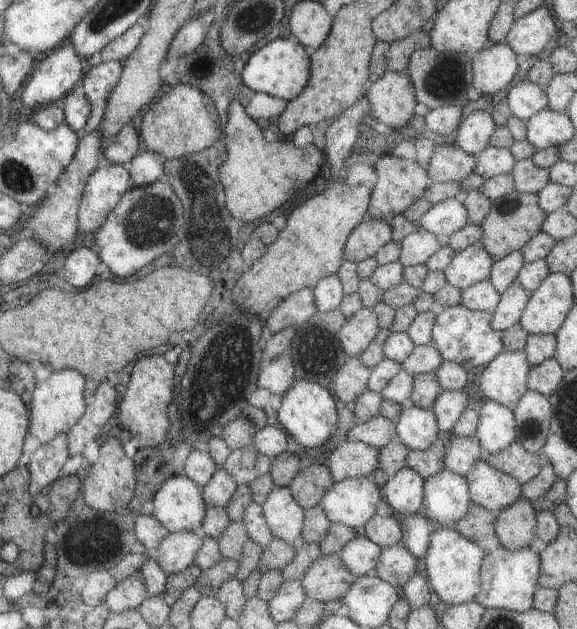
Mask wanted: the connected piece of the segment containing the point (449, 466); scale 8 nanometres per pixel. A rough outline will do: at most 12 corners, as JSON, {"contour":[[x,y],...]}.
{"contour":[[474,435],[451,436],[445,470],[464,477],[485,455]]}

